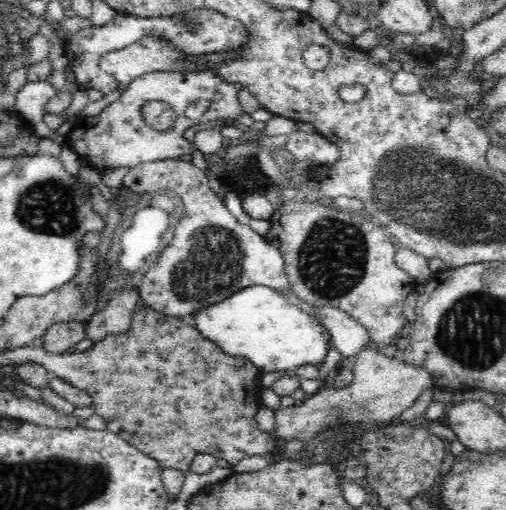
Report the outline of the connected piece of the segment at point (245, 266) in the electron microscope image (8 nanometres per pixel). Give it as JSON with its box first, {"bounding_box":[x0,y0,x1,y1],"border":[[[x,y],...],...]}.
{"bounding_box":[121,158,291,319],"border":[[[172,158],[143,163],[136,167],[127,169],[127,173],[123,177],[121,177],[121,182],[122,185],[128,187],[132,197],[141,197],[142,195],[146,195],[146,193],[151,194],[153,191],[160,192],[166,191],[166,189],[168,189],[168,191],[172,193],[174,192],[180,196],[184,206],[182,216],[175,225],[175,234],[172,241],[164,248],[164,251],[162,251],[161,254],[158,254],[158,260],[155,261],[156,264],[154,264],[154,267],[146,269],[146,271],[144,272],[144,279],[142,279],[142,285],[140,285],[138,289],[139,295],[145,301],[146,305],[151,306],[151,308],[155,309],[155,311],[164,313],[165,315],[182,317],[186,319],[193,314],[196,314],[199,311],[198,309],[204,309],[204,307],[208,307],[208,305],[212,305],[212,303],[218,303],[218,301],[220,300],[227,299],[230,295],[233,295],[234,292],[241,291],[242,288],[262,285],[277,290],[288,289],[291,287],[284,272],[284,259],[282,258],[280,251],[278,251],[278,248],[268,242],[265,237],[252,230],[252,228],[250,228],[248,224],[242,224],[238,222],[238,219],[234,217],[234,215],[228,210],[228,208],[226,208],[224,199],[222,199],[218,193],[212,190],[207,173],[204,170],[194,166],[191,161],[182,161],[178,158]]]}

